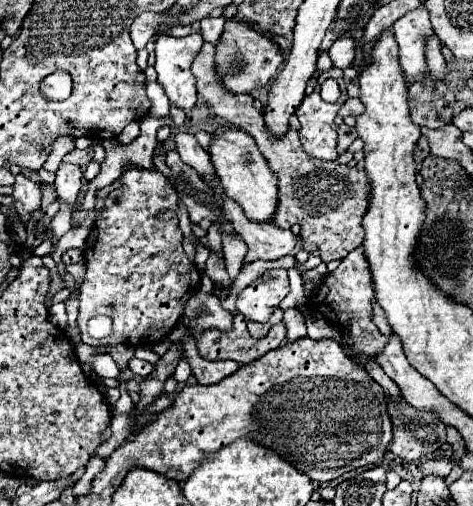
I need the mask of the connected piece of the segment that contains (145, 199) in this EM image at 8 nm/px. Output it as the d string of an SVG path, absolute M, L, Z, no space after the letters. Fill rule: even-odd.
M132 167L122 171L118 177L122 189L114 189L104 199L102 219L94 225L92 233L88 235L84 257L86 257L86 279L80 287L80 313L78 313L78 327L82 333L82 341L88 345L116 345L124 343L128 347L144 347L150 349L158 341L166 339L170 329L182 319L186 301L198 293L200 289L200 273L196 265L184 255L182 251L182 231L178 227L178 217L170 221L158 221L154 215L160 209L178 209L178 195L168 183L168 179L160 171L150 171L142 167ZM104 313L110 315L114 321L112 335L106 339L92 339L86 329L86 321L96 315Z

